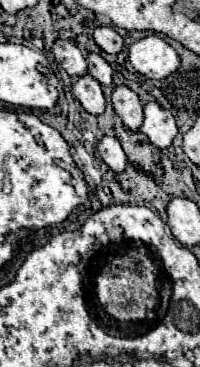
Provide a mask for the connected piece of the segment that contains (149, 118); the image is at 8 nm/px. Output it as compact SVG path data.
M150 102L144 106L144 124L142 124L140 132L146 134L148 140L156 148L164 150L176 138L178 126L174 122L174 116L168 110L160 108L156 102Z

